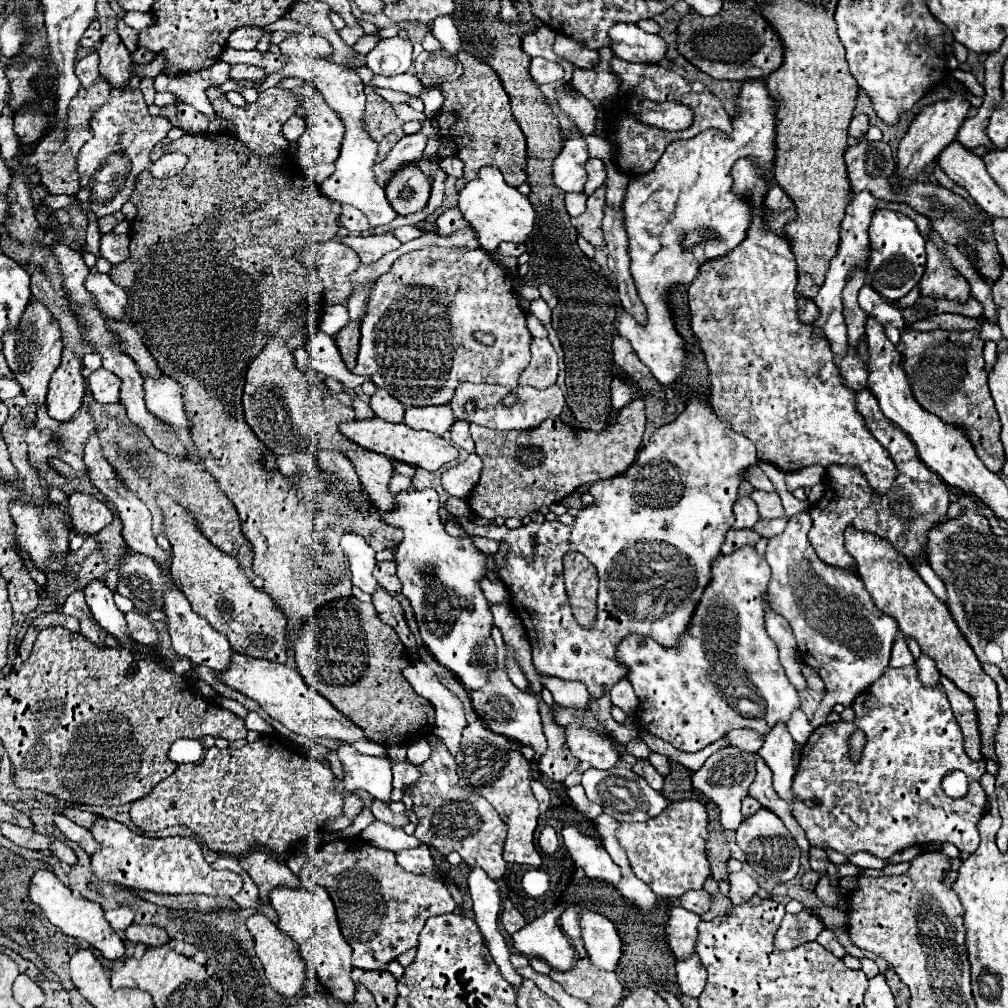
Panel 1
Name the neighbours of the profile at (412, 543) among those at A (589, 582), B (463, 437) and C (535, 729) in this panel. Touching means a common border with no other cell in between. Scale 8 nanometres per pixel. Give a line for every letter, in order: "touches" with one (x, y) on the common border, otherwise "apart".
A: apart
B: apart
C: touches (487, 681)

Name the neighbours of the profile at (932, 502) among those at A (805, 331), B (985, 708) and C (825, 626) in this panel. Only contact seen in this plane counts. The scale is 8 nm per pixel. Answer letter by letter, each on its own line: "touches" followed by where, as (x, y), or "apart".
A: touches (881, 446)
B: touches (872, 533)
C: touches (816, 551)

